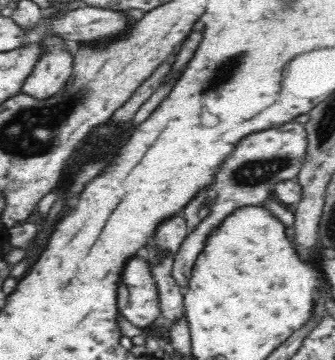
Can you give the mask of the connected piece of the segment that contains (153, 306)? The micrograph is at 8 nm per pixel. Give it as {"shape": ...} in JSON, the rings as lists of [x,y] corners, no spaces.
{"shape":[[[132,255],[122,267],[120,281],[128,290],[128,303],[122,314],[130,323],[146,328],[161,313],[156,280],[149,263],[140,255]]]}

